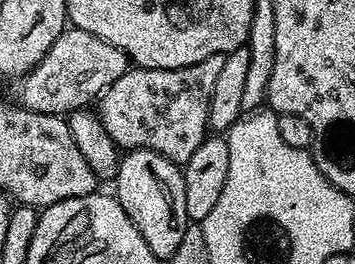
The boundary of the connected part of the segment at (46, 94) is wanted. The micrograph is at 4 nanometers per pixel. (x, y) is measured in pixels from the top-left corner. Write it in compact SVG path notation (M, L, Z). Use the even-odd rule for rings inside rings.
M66 27L59 38L55 38L55 46L47 50L43 59L26 76L20 77L20 107L39 114L68 117L71 112L88 109L89 100L96 101L130 67L129 57L123 54L123 50L111 46L111 42L103 42L103 38L87 34L87 30Z

